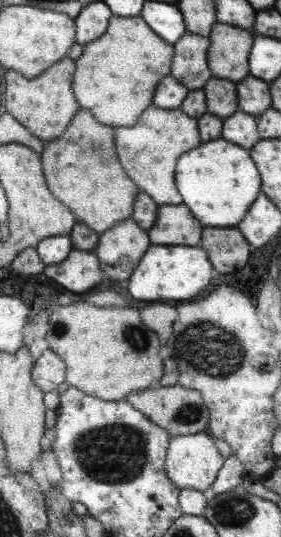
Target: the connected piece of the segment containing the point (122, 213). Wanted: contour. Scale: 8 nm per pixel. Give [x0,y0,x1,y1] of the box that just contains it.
[43,107,138,234]

